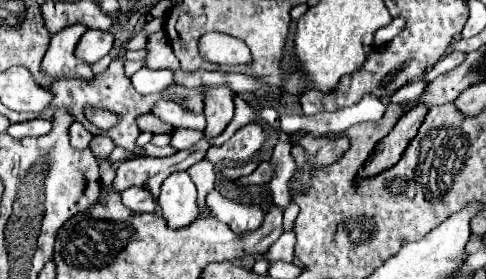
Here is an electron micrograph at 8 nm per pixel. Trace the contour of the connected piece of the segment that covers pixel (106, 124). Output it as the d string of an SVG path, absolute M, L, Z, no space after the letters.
M88 108L86 116L92 124L96 124L98 128L111 128L118 123L118 116L108 110L96 110L96 108Z

